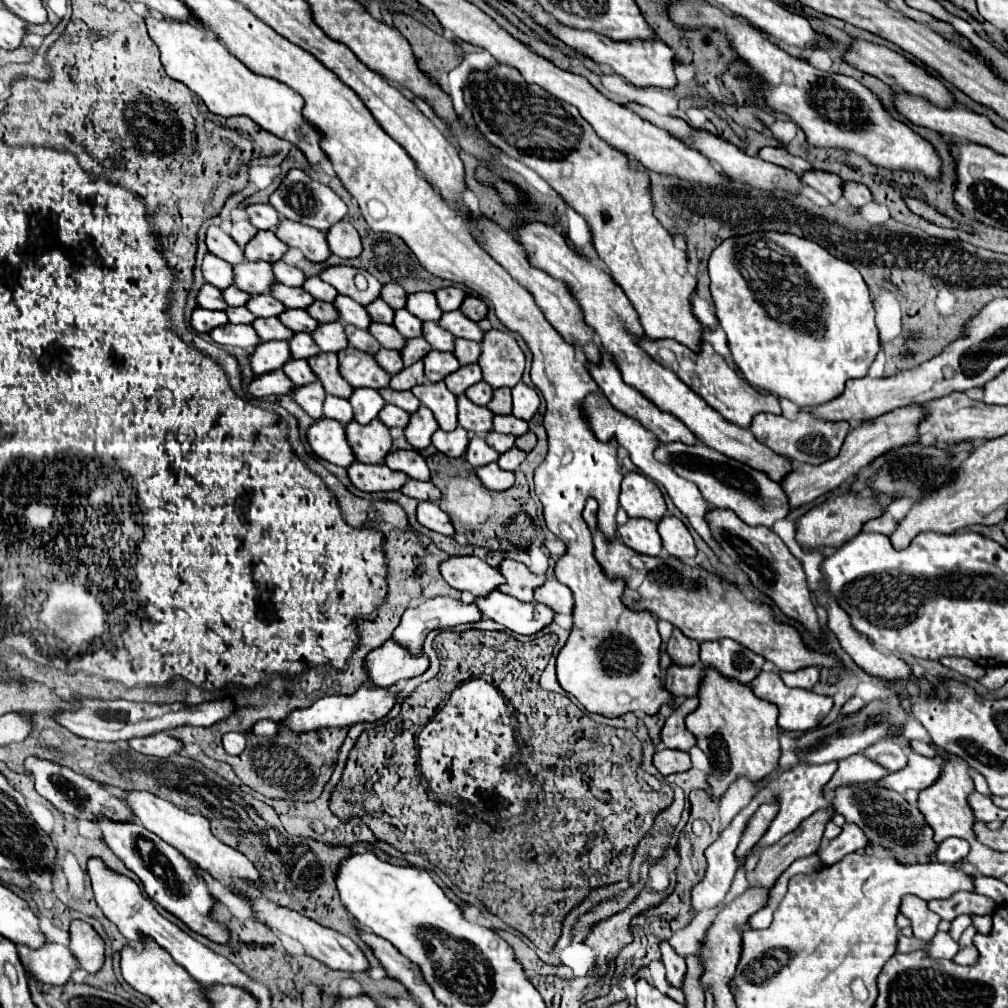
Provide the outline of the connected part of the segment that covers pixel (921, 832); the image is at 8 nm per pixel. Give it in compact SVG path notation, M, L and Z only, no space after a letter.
M878 783L842 785L834 789L832 805L834 811L846 819L846 823L854 823L866 833L866 839L870 839L872 847L884 847L896 861L904 865L910 865L914 861L934 861L938 845L932 839L932 829L926 825L922 813L918 813L918 807L910 805L900 793L882 789Z

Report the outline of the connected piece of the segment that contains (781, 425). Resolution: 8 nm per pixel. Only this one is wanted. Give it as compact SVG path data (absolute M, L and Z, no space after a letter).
M800 411L796 421L786 419L784 415L772 415L772 413L760 413L754 417L750 431L754 433L754 437L758 441L762 441L766 447L778 451L784 457L790 457L792 461L798 463L810 463L810 465L818 465L818 463L826 463L830 459L834 459L840 453L840 447L850 431L850 423L848 421L826 421L826 419L818 419L814 417L810 411Z

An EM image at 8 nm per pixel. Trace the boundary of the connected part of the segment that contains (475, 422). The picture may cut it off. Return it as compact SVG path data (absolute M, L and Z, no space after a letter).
M466 395L458 397L458 423L472 435L484 437L492 431L492 413L486 407L474 405Z

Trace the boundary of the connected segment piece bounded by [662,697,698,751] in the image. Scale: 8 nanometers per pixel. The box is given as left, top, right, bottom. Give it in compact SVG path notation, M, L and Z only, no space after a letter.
M686 697L684 703L672 711L672 715L668 717L668 721L662 729L662 743L666 747L688 751L692 745L696 745L694 735L684 725L686 715L692 713L696 707L698 707L698 697Z

